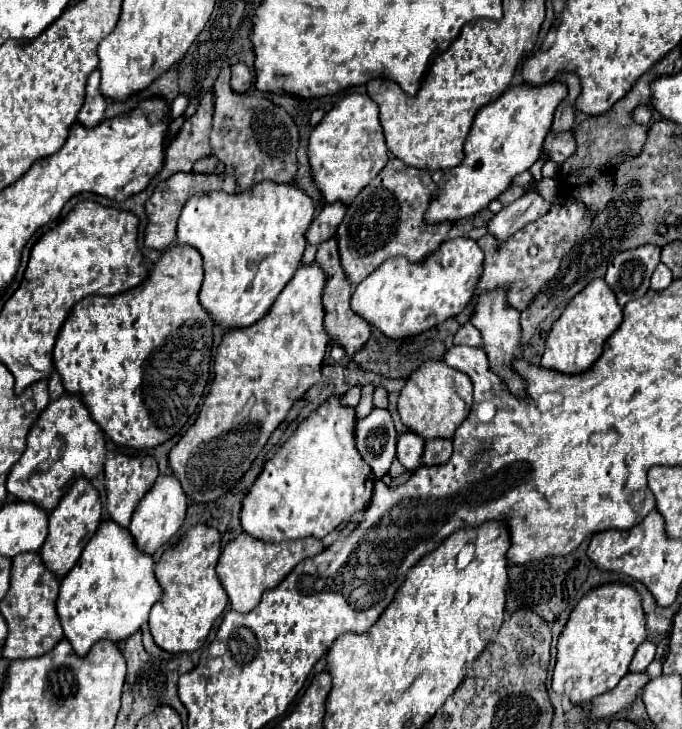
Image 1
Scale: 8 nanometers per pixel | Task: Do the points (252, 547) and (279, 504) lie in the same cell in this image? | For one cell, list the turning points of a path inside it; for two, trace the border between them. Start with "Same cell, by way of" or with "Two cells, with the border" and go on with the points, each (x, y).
Two cells, with the border (243, 531), (254, 538), (258, 538), (258, 540), (269, 543), (298, 541), (305, 537), (316, 537), (325, 540)

